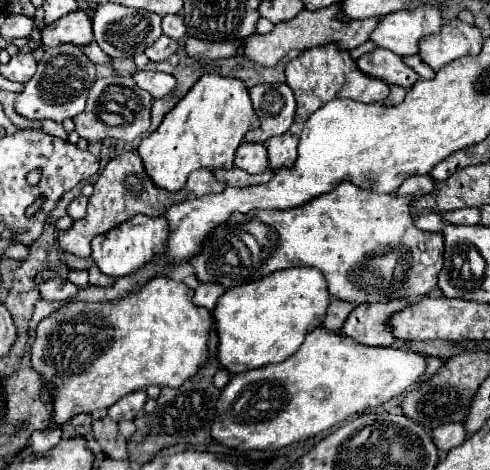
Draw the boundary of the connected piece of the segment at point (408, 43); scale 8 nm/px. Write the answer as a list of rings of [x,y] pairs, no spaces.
[[[418,7],[384,15],[370,39],[384,49],[390,49],[402,57],[418,53],[418,41],[440,33],[442,19],[440,9]]]

